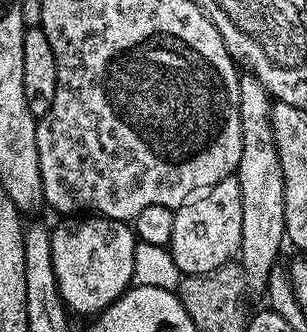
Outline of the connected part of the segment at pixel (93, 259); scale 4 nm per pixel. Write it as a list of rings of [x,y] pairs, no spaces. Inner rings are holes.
[[[69,215],[51,229],[49,242],[57,289],[74,314],[96,315],[130,288],[138,240],[126,222],[100,215]]]

